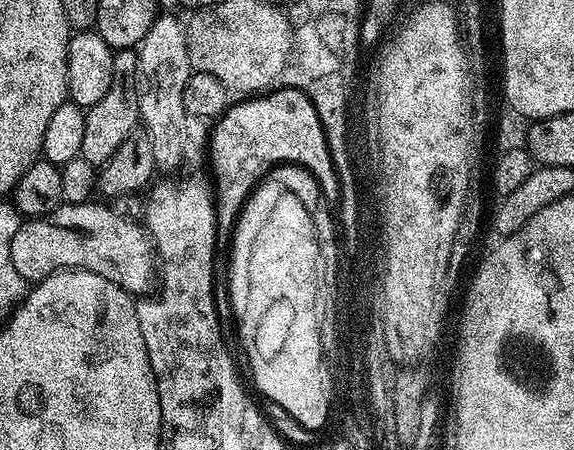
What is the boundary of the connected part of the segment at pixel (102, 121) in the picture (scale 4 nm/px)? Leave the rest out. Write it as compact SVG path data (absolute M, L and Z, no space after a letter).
M116 51L113 58L113 82L109 86L105 98L101 98L101 102L86 109L85 135L81 142L79 155L87 159L90 164L106 165L107 160L113 158L113 154L117 154L117 146L121 146L121 142L125 142L125 138L129 138L140 123L134 82L135 67L138 61L138 51Z

